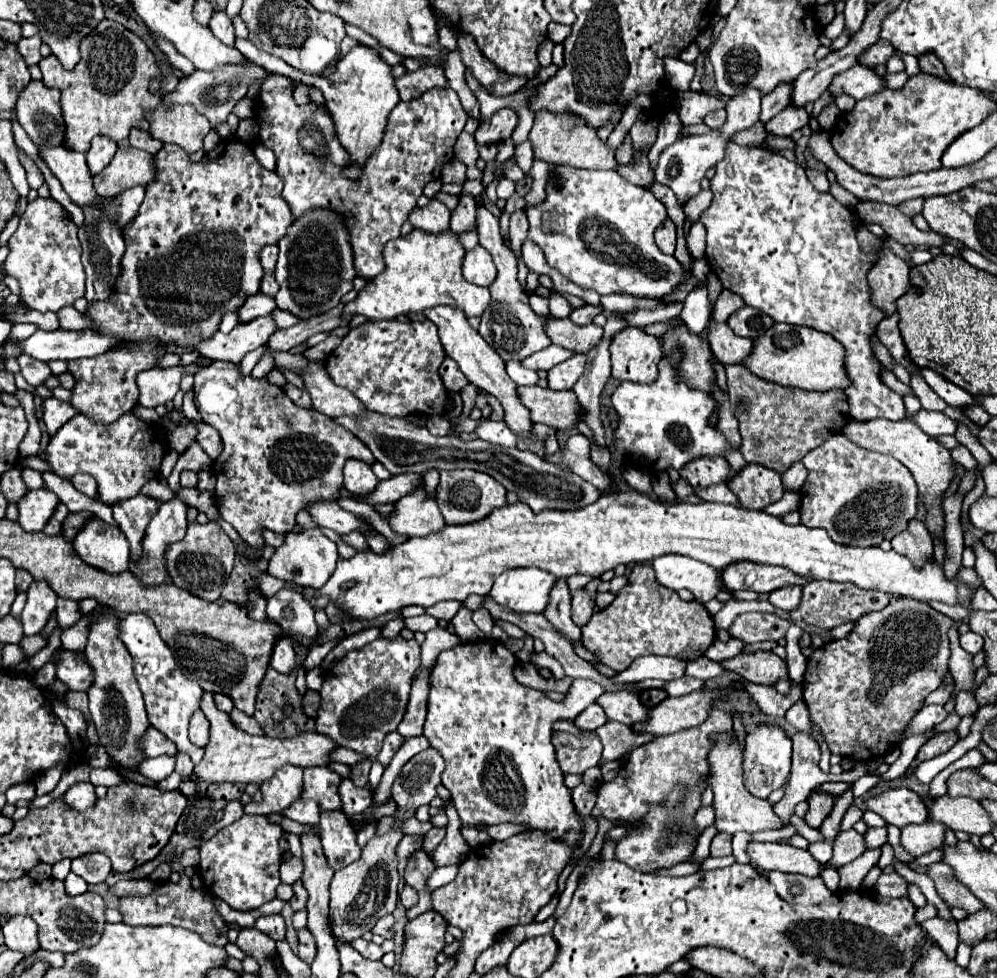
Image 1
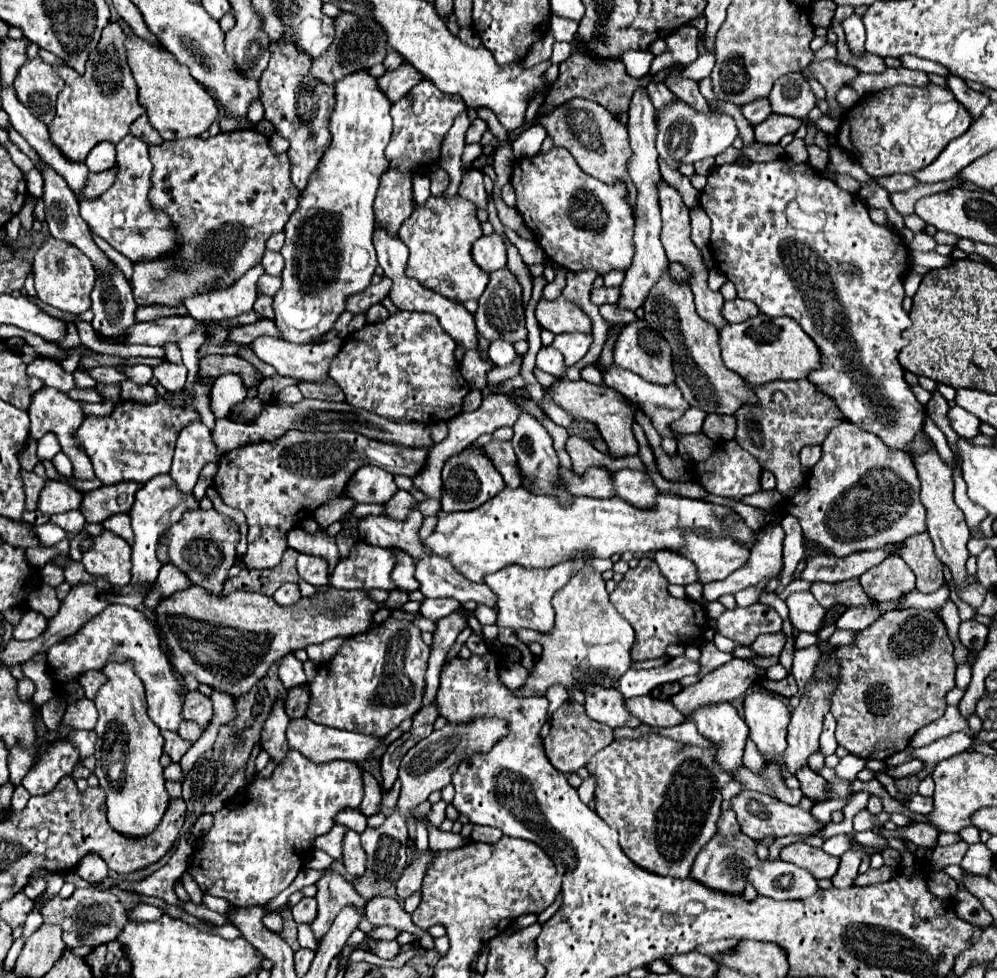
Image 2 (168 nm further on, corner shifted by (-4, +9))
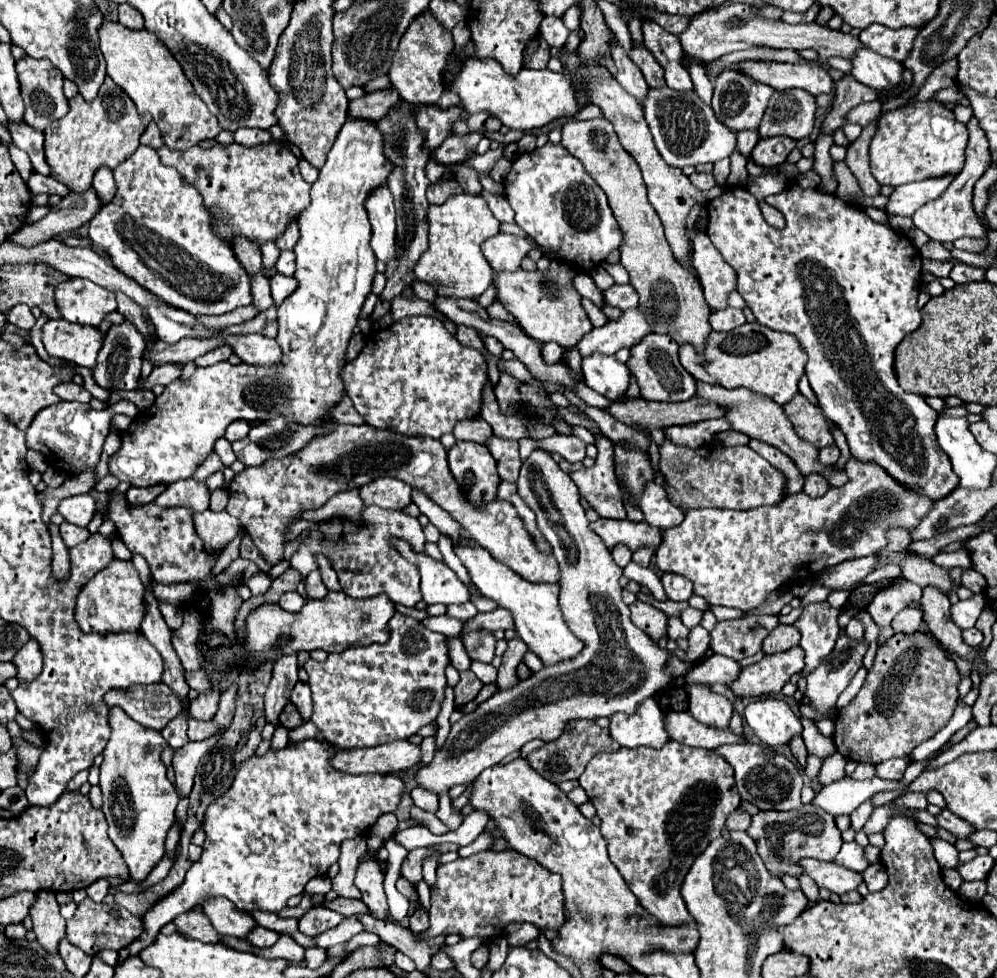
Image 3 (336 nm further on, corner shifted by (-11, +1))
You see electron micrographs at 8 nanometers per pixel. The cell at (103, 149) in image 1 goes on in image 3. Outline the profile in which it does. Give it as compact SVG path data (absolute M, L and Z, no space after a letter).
M104 166L94 174L94 182L92 182L94 190L98 192L98 196L104 200L104 204L108 204L114 194L116 194L116 182L114 182L114 170Z

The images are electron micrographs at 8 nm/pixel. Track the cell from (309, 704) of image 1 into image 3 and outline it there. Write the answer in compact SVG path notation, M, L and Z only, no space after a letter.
M290 702L290 704L286 704L286 708L282 710L282 716L280 716L280 724L284 726L284 728L298 728L298 726L302 726L304 724L304 720L302 720L302 714L298 712L298 708Z

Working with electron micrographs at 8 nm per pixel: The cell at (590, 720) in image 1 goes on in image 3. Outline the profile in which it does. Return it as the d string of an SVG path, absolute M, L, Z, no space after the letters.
M646 698L638 704L634 714L616 712L610 716L610 736L626 748L652 746L662 748L668 740L662 720L662 710L654 698Z

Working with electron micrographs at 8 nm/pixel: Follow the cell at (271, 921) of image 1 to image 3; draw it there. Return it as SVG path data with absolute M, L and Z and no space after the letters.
M254 928L248 936L248 942L254 944L254 946L260 946L260 948L268 948L268 946L274 946L278 942L280 934L276 930L268 930L268 928Z

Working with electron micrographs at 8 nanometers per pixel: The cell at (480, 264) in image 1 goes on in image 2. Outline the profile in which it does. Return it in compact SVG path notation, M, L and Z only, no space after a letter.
M501 234L481 236L473 244L473 260L485 272L495 272L507 264L507 246Z

